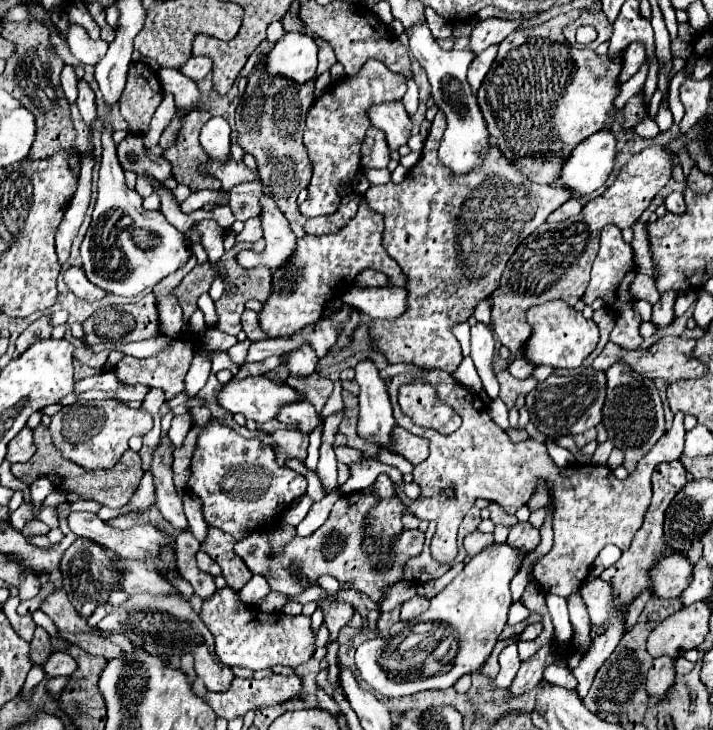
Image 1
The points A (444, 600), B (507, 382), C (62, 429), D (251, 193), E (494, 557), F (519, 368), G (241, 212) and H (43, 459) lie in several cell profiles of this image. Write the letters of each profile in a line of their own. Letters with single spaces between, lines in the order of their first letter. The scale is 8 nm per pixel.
A E
B
C
D G
F
H

